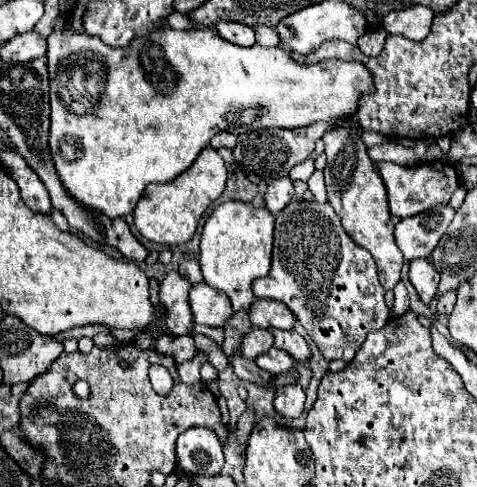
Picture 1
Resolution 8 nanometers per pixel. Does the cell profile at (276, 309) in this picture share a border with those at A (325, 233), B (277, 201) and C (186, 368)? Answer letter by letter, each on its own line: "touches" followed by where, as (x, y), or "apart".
A: touches (282, 303)
B: apart
C: apart

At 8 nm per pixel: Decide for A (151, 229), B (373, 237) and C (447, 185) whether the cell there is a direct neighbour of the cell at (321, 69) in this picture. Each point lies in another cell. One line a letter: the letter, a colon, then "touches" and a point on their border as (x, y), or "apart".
A: touches (171, 179)
B: touches (343, 116)
C: apart

